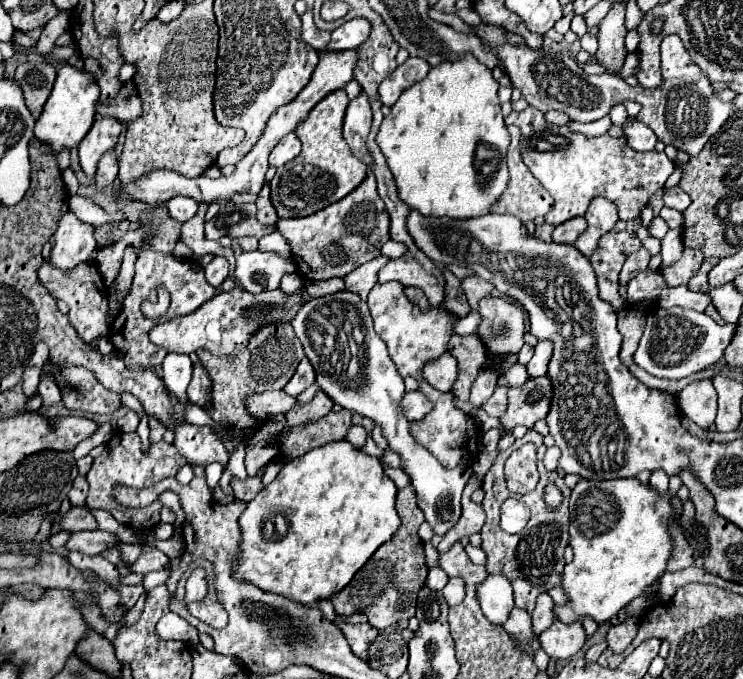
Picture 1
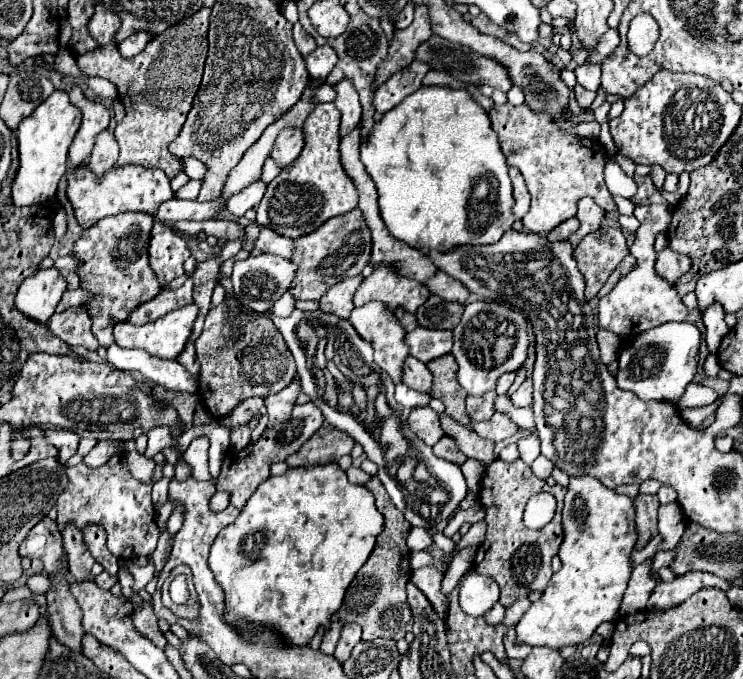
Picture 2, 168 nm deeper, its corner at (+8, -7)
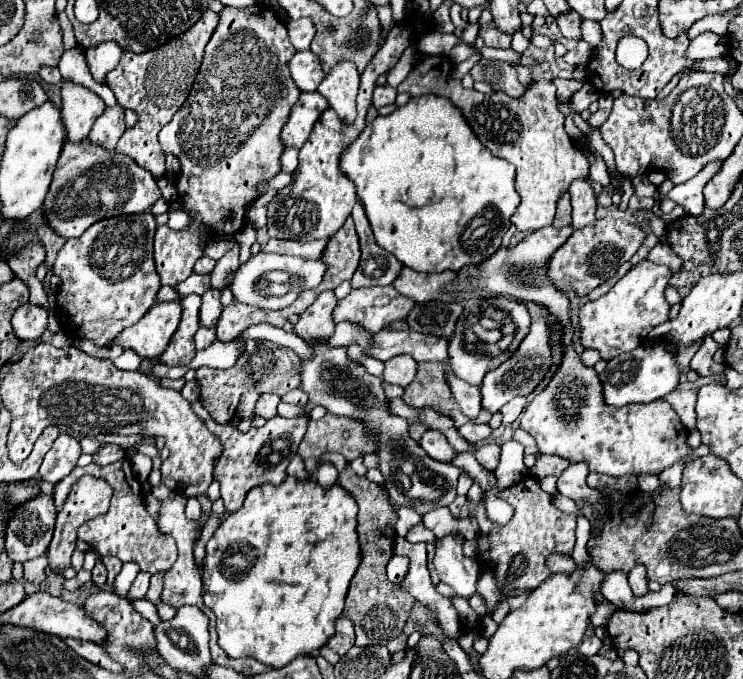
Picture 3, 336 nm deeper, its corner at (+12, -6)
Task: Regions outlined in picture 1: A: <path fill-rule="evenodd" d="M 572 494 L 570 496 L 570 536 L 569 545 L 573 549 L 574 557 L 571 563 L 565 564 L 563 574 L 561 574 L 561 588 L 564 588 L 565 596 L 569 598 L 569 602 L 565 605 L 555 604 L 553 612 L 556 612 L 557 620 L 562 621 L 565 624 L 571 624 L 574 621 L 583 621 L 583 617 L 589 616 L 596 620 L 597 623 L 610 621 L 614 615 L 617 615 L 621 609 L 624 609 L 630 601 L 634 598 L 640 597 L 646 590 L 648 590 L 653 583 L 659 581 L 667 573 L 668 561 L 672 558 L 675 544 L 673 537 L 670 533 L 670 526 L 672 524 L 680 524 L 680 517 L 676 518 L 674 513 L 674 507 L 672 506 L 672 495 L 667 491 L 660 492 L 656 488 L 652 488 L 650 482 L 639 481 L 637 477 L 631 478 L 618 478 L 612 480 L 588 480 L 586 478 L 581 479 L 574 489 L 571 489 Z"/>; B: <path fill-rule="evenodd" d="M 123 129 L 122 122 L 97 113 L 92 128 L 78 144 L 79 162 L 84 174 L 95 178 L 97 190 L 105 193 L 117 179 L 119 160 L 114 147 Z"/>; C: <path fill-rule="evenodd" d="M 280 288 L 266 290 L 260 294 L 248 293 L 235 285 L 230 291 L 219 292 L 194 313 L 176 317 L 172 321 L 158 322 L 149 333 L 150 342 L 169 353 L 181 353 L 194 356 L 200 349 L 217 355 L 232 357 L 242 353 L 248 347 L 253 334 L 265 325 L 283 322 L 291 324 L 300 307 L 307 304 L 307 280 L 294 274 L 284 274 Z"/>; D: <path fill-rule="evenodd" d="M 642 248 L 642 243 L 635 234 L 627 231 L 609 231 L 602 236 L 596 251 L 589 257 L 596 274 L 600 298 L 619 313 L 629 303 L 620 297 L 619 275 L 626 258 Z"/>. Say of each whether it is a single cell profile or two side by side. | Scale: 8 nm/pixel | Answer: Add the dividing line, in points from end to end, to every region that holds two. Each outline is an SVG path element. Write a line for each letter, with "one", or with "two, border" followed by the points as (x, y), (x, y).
A: one
B: two, border (113, 150), (109, 149), (99, 159), (94, 173), (95, 177)
C: two, border (301, 278), (301, 285), (292, 294), (287, 294), (280, 288)
D: one

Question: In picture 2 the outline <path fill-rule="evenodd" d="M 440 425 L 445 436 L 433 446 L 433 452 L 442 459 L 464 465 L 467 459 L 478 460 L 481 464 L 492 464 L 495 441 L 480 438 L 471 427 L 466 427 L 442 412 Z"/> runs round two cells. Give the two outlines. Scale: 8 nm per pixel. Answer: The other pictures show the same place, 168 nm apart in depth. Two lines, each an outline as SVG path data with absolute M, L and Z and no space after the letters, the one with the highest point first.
M445 412L440 414L439 420L445 436L456 442L460 451L467 456L467 459L478 460L486 466L496 460L496 456L494 456L495 441L480 438L470 426L466 427L459 424Z
M448 436L442 437L433 446L433 452L436 456L458 465L464 465L464 462L467 460L467 456L460 451L456 442L452 438L448 438Z

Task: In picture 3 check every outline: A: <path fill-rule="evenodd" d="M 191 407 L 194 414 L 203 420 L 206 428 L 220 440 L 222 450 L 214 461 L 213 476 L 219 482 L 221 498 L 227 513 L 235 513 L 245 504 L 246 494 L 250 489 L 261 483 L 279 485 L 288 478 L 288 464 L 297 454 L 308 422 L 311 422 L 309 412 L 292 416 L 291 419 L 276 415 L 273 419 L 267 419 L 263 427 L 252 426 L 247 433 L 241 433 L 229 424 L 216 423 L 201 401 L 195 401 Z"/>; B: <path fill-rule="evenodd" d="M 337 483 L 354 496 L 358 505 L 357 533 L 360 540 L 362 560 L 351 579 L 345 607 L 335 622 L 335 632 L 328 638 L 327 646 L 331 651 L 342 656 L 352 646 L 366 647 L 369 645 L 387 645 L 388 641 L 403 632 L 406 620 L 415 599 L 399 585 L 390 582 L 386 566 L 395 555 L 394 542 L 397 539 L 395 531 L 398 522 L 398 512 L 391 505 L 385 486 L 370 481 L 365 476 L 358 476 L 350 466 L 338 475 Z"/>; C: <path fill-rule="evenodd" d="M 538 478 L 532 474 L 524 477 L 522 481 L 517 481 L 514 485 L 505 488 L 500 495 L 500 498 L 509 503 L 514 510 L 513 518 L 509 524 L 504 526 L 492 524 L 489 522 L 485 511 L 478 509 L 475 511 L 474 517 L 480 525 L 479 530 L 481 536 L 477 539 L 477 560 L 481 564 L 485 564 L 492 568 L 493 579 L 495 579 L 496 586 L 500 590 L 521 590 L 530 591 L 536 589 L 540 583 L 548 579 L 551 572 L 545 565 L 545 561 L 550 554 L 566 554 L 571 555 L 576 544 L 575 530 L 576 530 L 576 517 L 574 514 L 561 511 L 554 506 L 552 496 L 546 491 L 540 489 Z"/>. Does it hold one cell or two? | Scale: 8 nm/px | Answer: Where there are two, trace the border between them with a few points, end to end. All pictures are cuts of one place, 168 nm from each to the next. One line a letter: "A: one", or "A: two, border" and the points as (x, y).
A: one
B: two, border (341, 616), (346, 616), (353, 623), (355, 645)
C: one

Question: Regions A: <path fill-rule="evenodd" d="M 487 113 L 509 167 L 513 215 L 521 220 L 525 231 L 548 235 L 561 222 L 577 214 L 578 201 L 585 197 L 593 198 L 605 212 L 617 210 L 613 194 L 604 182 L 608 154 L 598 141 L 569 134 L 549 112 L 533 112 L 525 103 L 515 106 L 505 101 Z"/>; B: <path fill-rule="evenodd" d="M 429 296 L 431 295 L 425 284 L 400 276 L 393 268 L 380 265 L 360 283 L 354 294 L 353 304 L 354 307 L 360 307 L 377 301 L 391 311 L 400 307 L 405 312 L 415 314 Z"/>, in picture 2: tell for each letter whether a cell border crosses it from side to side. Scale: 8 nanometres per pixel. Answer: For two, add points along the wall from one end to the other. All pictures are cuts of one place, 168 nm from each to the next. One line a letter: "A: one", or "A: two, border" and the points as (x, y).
A: two, border (509, 167), (515, 167), (519, 171), (530, 198), (528, 209), (521, 219)
B: one

